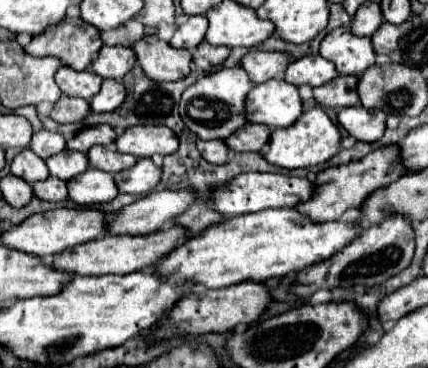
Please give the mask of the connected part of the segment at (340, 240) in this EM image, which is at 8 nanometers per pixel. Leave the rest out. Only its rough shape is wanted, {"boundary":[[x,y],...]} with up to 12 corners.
{"boundary":[[296,207],[230,217],[156,267],[220,289],[330,259],[356,223]]}

